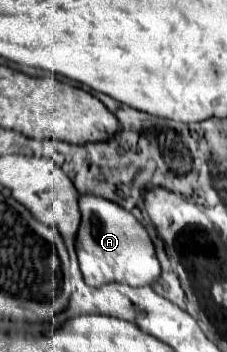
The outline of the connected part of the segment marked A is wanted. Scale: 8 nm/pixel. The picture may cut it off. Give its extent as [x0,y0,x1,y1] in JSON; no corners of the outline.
[77,195,161,289]

